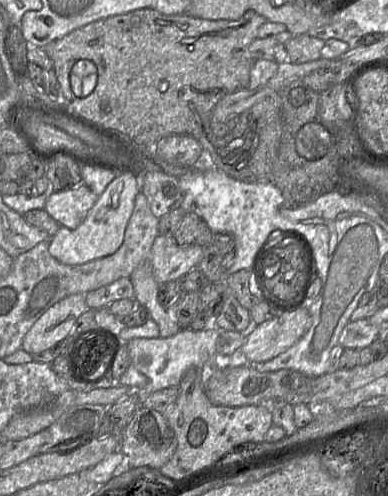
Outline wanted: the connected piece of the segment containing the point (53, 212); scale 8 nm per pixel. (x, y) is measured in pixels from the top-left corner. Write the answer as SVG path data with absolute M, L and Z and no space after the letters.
M85 184L61 191L50 191L44 210L60 226L75 229L87 216L97 195Z

